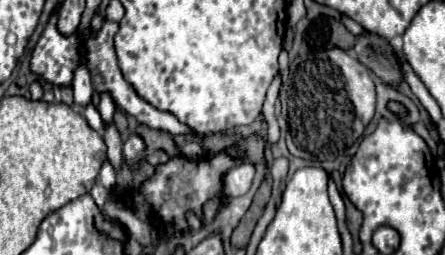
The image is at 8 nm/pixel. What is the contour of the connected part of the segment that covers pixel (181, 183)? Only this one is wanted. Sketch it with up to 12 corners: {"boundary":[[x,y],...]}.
{"boundary":[[224,153],[192,161],[172,157],[144,183],[156,217],[174,231],[188,209],[220,191],[240,165]]}

